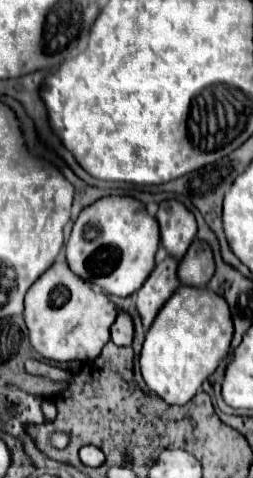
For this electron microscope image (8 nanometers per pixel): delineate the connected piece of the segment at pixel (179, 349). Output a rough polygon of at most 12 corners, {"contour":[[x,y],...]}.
{"contour":[[181,285],[145,335],[147,389],[195,397],[233,339],[227,301]]}

